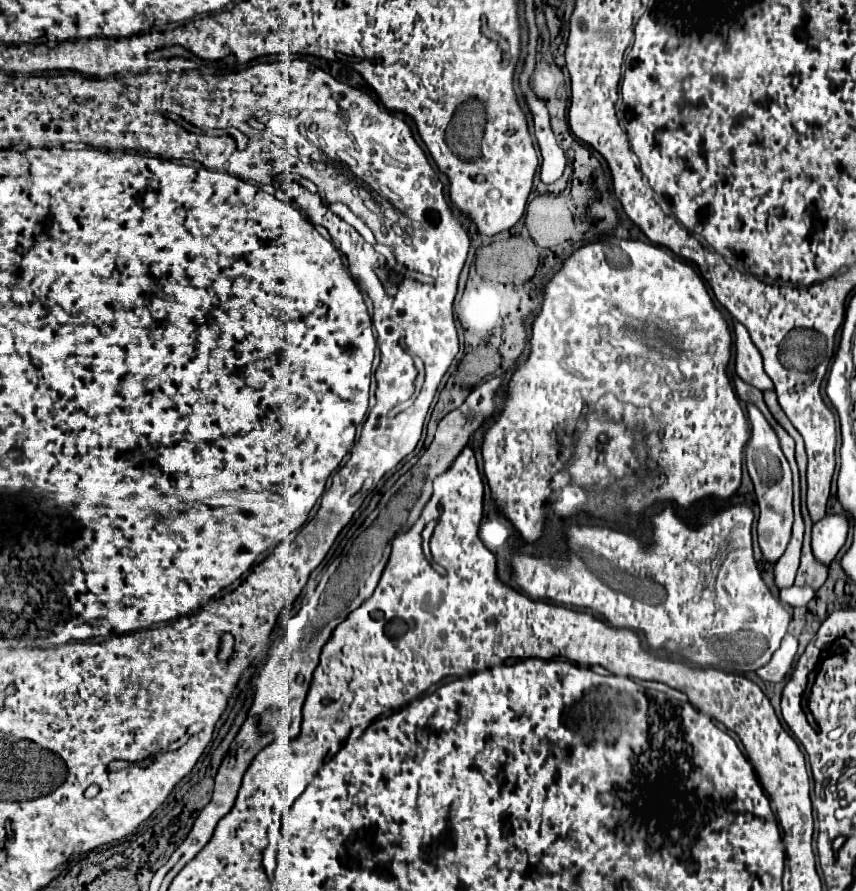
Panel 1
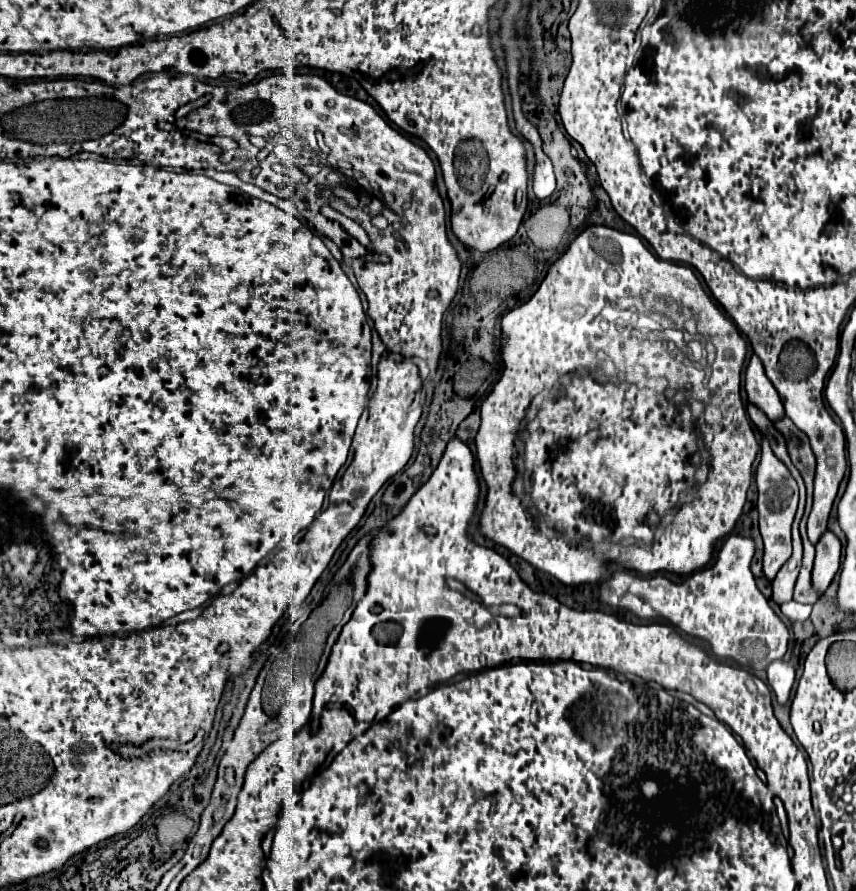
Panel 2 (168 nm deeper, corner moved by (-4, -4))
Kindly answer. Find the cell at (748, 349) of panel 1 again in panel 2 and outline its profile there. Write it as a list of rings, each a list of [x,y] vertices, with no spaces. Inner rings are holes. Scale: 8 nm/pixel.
[[[752,355],[750,363],[746,367],[746,385],[744,387],[748,393],[748,401],[752,405],[756,405],[760,411],[764,411],[770,421],[784,417],[782,401],[776,395],[776,389],[772,387],[772,383],[768,381],[764,367],[756,355]]]

